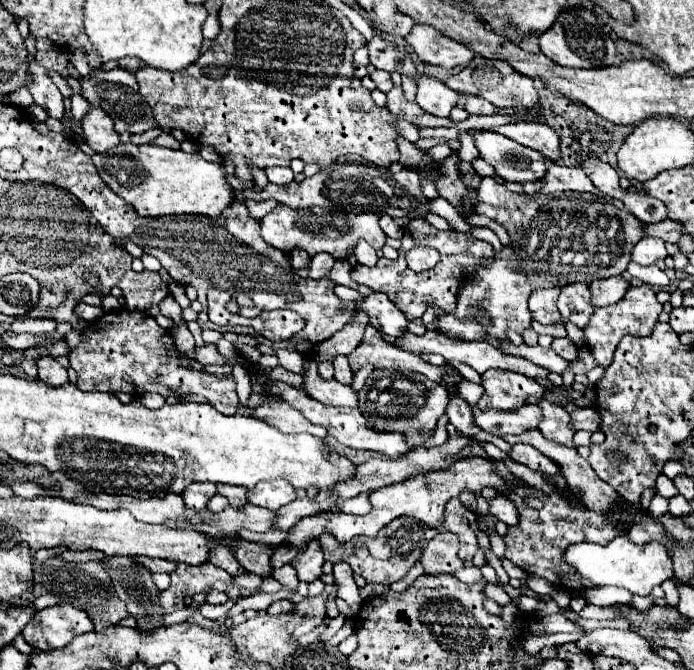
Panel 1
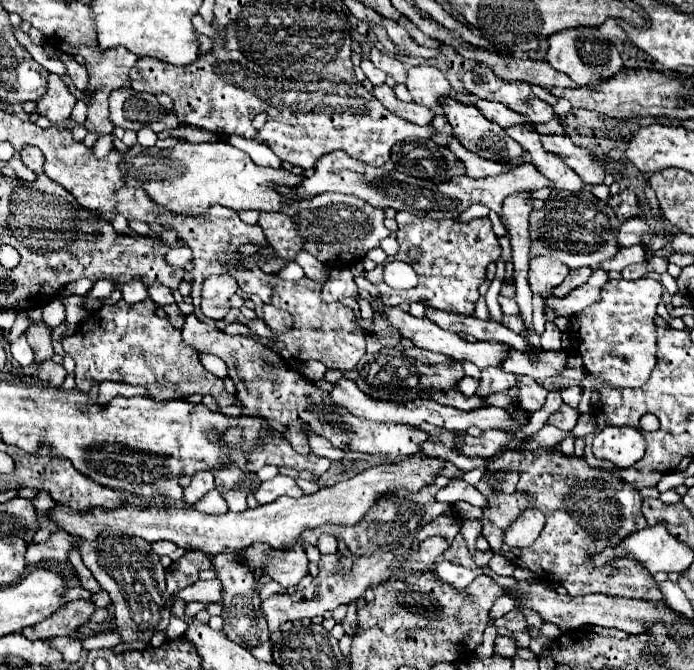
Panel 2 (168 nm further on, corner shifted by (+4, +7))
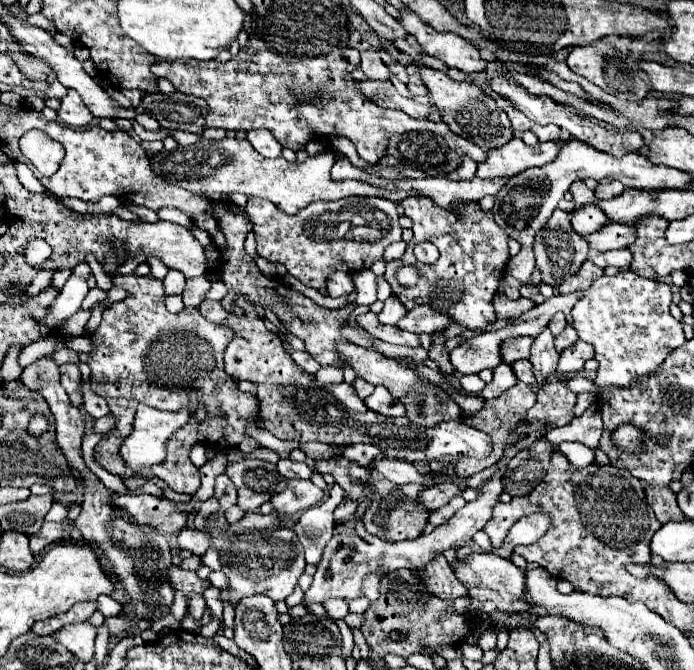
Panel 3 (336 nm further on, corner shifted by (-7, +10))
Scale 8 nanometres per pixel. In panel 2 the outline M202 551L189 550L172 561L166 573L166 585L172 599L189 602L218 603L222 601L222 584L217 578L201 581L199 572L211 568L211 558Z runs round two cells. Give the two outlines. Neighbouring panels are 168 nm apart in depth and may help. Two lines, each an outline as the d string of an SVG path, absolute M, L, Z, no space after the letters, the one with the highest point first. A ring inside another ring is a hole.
M189 550L177 561L172 561L166 573L168 592L174 594L197 582L199 572L211 568L211 558L202 551Z
M217 578L197 582L172 594L172 599L189 602L218 603L222 601L222 584Z

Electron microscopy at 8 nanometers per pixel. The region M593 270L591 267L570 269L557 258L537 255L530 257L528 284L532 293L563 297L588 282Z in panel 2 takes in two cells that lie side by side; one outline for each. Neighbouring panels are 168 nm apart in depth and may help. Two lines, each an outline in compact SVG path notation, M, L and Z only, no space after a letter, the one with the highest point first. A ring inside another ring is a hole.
M533 256L529 261L528 284L532 293L547 293L550 296L553 288L562 284L569 272L570 268L557 258Z
M582 267L570 269L569 275L565 277L562 284L558 284L553 288L553 296L563 297L567 295L574 288L579 288L588 282L589 277L592 275L594 268Z

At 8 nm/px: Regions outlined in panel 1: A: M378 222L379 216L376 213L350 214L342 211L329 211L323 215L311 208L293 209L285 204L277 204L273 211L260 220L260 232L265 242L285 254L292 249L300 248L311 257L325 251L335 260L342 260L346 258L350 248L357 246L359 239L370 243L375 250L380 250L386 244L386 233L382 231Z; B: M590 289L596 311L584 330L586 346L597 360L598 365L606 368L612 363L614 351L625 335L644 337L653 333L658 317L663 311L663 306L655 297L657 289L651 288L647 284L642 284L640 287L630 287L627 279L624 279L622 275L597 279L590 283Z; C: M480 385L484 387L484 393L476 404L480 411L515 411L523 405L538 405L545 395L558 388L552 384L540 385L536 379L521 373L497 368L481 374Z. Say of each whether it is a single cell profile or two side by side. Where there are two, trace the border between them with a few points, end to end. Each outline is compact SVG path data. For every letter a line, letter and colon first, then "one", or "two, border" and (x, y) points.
A: one
B: two, border (629, 285), (621, 298), (611, 304), (596, 308)
C: one

